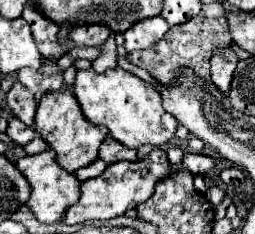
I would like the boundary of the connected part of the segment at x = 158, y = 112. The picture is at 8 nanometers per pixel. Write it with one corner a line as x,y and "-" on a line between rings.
94,68
78,70
72,92
78,98
84,116
96,126
106,126
110,130
110,136
126,148
136,150
144,144
162,146
176,134
178,120
162,108
158,90
150,82
144,82
142,78
122,68
110,68
102,74
94,72

